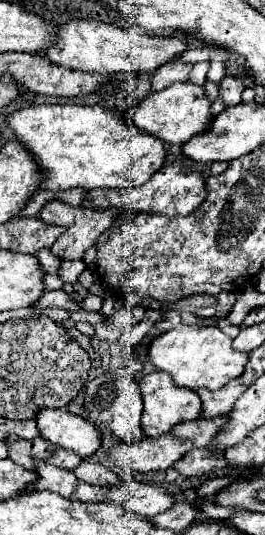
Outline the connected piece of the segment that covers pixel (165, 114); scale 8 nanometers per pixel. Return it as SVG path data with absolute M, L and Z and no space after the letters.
M175 82L173 86L151 92L147 98L143 98L143 102L129 112L129 118L141 132L153 134L167 144L183 144L193 138L193 134L199 134L201 130L205 130L205 126L209 126L209 122L213 120L209 106L211 102L205 98L201 86L191 82Z

